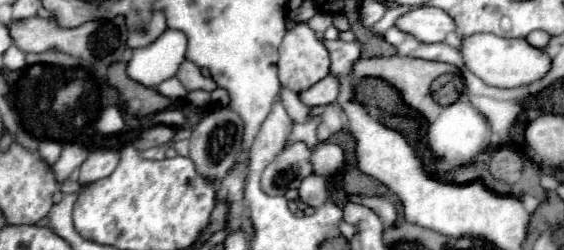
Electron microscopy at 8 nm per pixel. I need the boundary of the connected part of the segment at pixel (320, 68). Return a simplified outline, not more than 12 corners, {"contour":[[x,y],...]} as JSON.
{"contour":[[307,24],[285,34],[279,80],[305,92],[331,72],[329,52]]}

